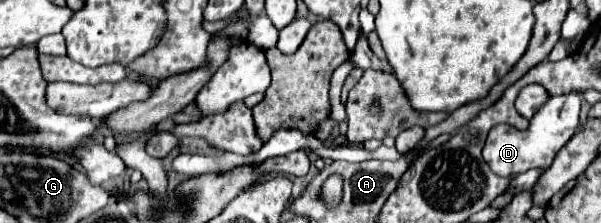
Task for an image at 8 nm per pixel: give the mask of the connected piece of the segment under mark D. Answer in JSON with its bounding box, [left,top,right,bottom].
[483,93,581,177]

